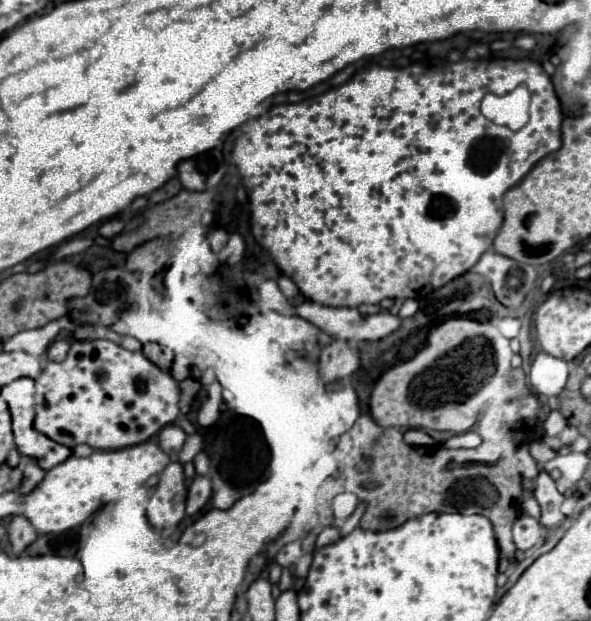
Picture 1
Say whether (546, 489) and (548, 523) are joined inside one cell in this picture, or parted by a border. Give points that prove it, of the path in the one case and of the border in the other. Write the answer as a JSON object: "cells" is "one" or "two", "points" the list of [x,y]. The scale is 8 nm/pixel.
{"cells":"one","points":[[557,506]]}

